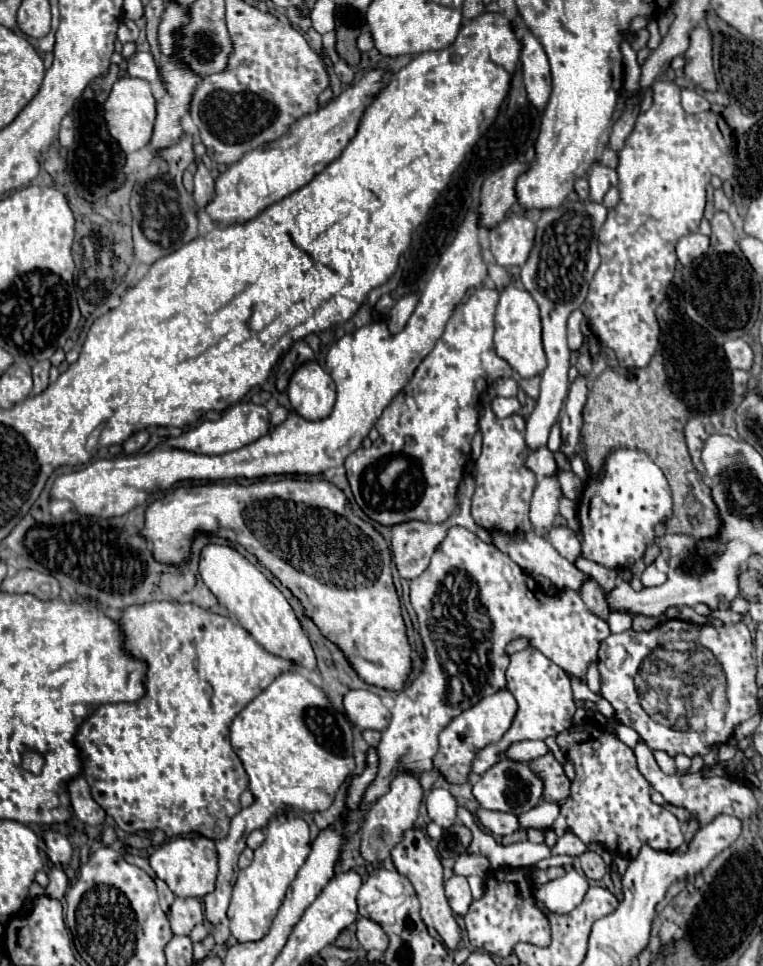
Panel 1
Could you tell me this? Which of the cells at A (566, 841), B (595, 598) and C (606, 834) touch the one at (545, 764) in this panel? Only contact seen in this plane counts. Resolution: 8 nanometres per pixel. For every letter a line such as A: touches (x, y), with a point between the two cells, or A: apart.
A: apart
B: apart
C: touches (568, 793)

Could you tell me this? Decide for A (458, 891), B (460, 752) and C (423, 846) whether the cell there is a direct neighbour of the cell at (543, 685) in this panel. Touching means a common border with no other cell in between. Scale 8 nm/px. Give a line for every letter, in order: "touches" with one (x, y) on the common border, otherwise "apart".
A: apart
B: touches (505, 731)
C: apart

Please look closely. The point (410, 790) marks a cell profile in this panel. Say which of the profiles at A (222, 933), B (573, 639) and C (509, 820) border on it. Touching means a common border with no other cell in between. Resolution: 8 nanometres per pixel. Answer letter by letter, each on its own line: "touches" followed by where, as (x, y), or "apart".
A: apart
B: touches (385, 792)
C: apart

